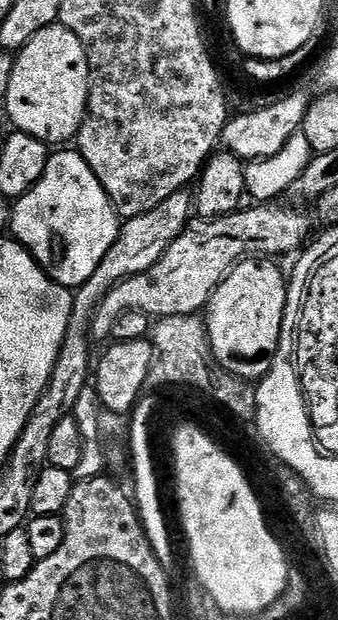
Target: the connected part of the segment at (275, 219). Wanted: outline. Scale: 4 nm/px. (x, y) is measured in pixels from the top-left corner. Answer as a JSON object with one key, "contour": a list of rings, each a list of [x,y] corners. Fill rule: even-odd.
{"contour":[[[257,202],[252,205],[254,208],[245,206],[229,216],[220,216],[214,220],[190,219],[189,225],[181,231],[179,238],[175,238],[175,242],[171,242],[163,258],[159,258],[159,262],[155,262],[151,270],[140,272],[119,282],[119,286],[111,289],[107,298],[99,302],[93,319],[92,339],[97,342],[105,339],[108,341],[113,335],[115,318],[119,318],[119,314],[127,310],[139,310],[151,318],[196,316],[208,305],[209,299],[213,297],[213,291],[221,285],[222,280],[229,275],[229,271],[246,257],[278,258],[277,256],[285,256],[288,252],[300,253],[310,239],[309,220],[303,213],[296,212],[293,208],[280,208],[279,205],[280,203],[277,202]]]}

